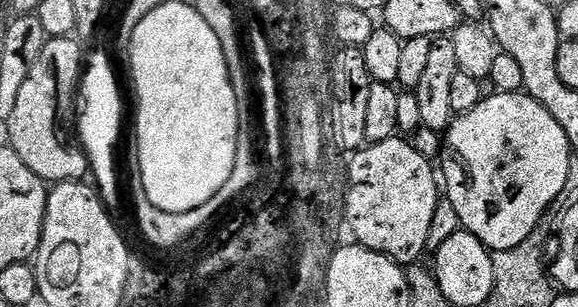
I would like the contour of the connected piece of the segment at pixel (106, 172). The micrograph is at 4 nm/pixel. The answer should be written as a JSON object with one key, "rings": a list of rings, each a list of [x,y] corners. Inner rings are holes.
{"rings":[[[99,50],[90,55],[89,65],[81,74],[81,113],[77,118],[77,134],[87,155],[90,173],[104,206],[115,212],[119,206],[119,174],[115,171],[115,145],[119,142],[119,125],[123,122],[123,102],[115,83],[115,70],[107,54]]]}

